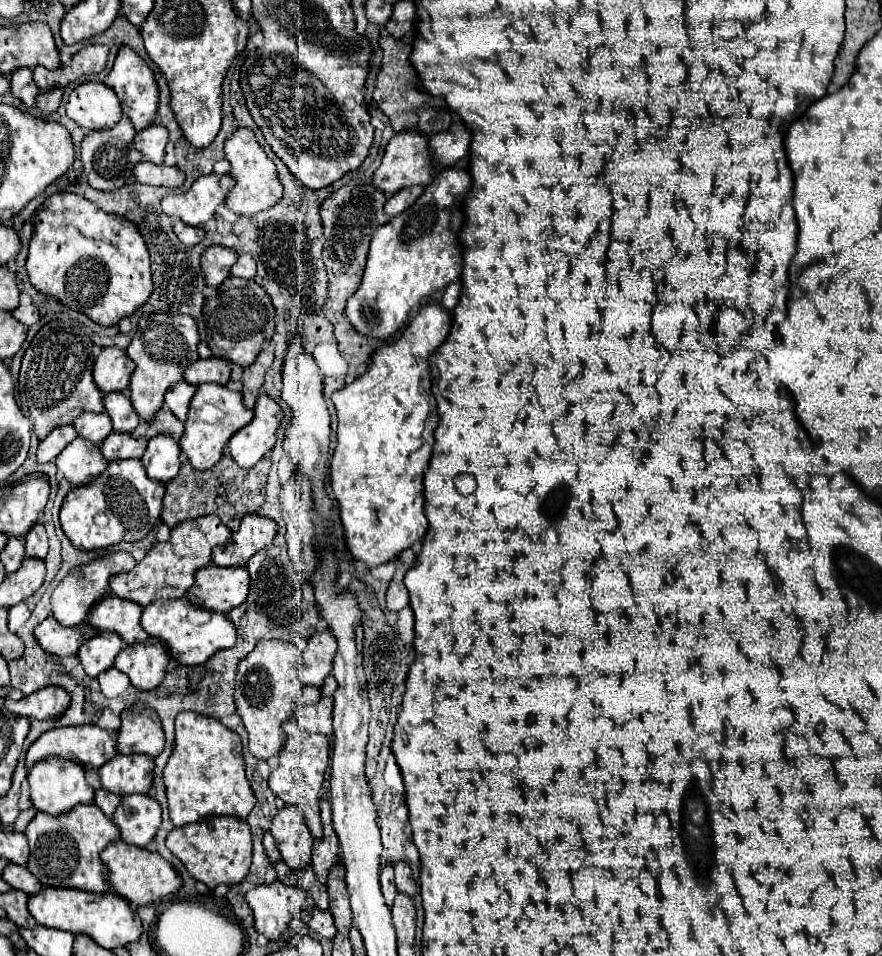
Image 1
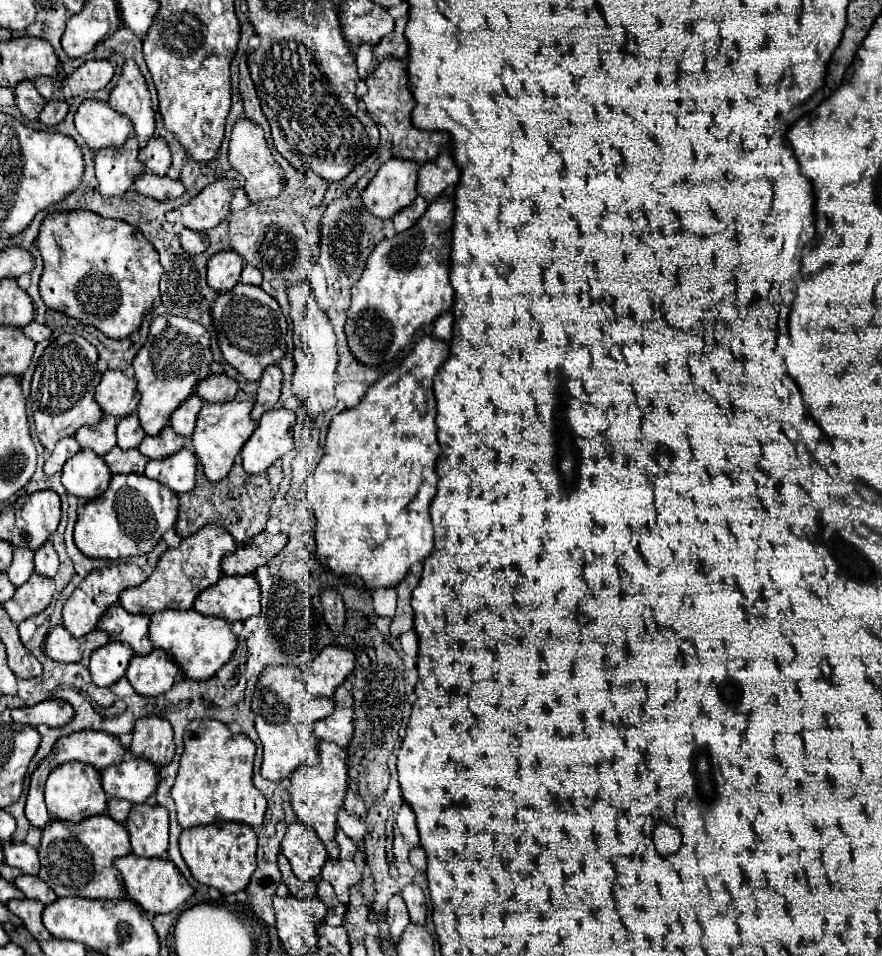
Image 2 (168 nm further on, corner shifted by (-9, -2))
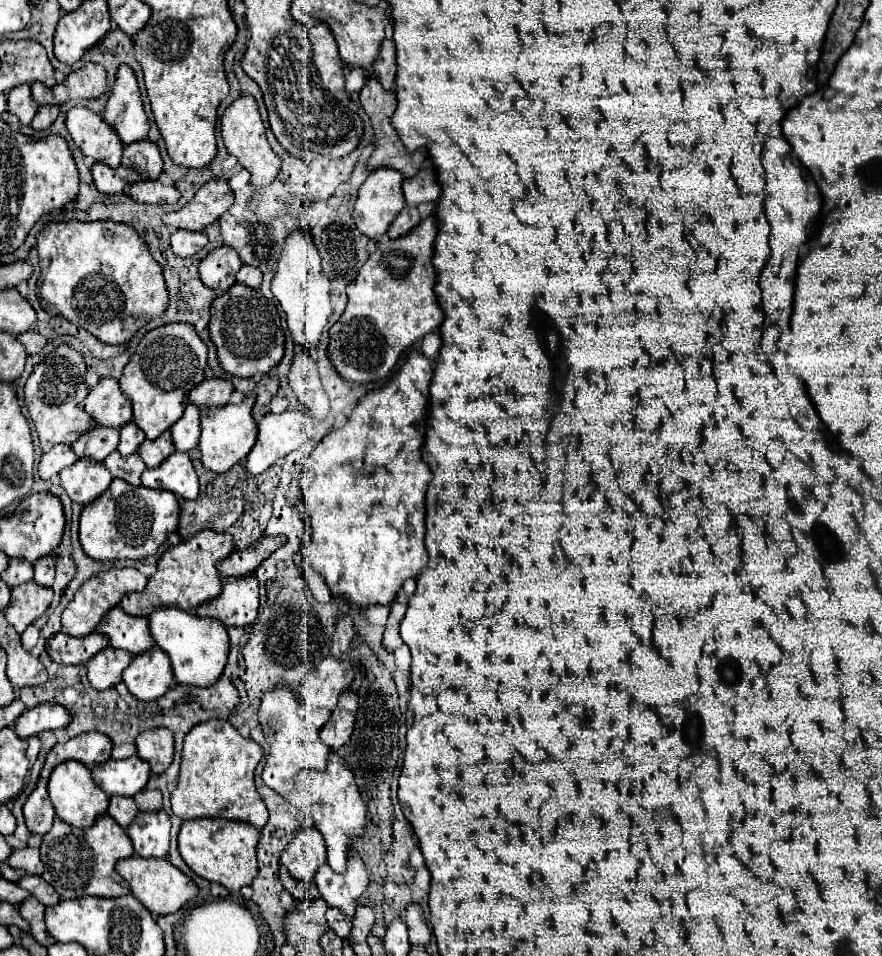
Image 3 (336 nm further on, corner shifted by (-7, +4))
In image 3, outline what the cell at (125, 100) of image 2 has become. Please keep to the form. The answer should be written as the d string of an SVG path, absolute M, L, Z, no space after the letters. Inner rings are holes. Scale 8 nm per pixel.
M119 66L115 86L107 100L103 120L117 132L127 146L147 138L149 122L143 110L137 78L129 66Z

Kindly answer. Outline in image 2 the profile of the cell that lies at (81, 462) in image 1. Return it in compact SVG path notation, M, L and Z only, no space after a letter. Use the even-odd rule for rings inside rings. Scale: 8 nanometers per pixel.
M83 448L63 466L61 482L69 494L77 498L97 498L101 496L111 480L111 470L103 464L103 458L95 456L95 452Z

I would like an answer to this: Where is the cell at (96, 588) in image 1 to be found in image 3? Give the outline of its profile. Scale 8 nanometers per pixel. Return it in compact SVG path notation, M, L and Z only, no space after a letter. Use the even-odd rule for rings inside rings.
M113 568L107 572L101 572L93 578L89 578L89 582L85 582L85 586L81 586L81 590L77 590L73 602L65 608L63 612L63 632L71 634L71 636L87 636L91 634L97 624L101 622L101 618L121 602L123 594L127 592L143 592L147 586L147 578L135 570L135 568Z

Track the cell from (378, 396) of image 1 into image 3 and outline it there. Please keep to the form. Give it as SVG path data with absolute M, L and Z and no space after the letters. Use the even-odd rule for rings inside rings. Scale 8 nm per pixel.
M411 352L397 378L359 400L343 428L331 430L303 462L301 492L307 510L311 538L301 546L303 572L313 570L325 578L331 596L353 602L359 608L371 604L391 606L405 580L417 578L427 566L425 550L425 492L431 470L421 458L421 444L427 424L429 384L433 362Z

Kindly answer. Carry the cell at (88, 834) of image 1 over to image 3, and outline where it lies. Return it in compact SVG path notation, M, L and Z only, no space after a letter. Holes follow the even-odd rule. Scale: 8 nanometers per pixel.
M109 814L99 816L91 828L85 828L85 830L73 828L71 834L69 834L69 828L71 826L59 818L53 822L53 828L43 836L43 844L41 844L45 880L41 876L23 876L19 880L19 886L29 890L45 906L53 906L53 904L61 902L61 898L65 898L65 900L79 898L79 896L119 898L119 896L129 894L131 892L129 884L115 872L115 864L119 860L133 856L133 844L129 840L127 832L121 826L117 826L117 822L113 822L113 818L109 818Z

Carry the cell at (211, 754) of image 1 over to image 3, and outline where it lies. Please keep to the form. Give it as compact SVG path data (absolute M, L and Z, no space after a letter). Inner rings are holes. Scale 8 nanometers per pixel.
M207 720L197 724L183 746L181 772L175 790L171 792L171 810L181 820L191 818L227 818L263 828L267 808L253 784L253 772L263 758L263 748L251 738L243 738L225 720Z

